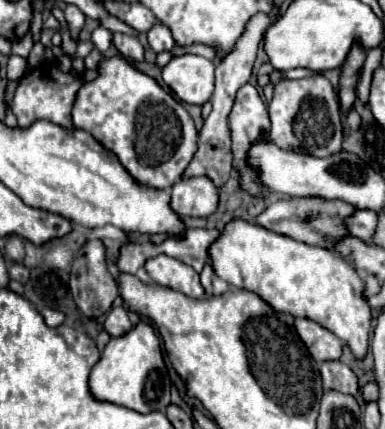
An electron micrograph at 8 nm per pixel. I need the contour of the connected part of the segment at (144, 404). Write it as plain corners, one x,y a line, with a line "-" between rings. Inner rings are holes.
138,321
126,335
112,337
90,373
90,391
100,401
124,405
138,413
164,411
170,403
170,375
164,363
160,337
148,321

